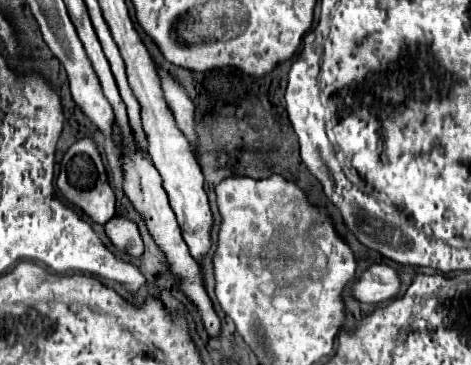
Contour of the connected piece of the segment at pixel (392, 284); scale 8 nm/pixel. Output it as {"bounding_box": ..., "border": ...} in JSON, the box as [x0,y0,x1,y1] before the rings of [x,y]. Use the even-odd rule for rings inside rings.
{"bounding_box":[353,264,401,304],"border":[[[387,264],[371,266],[353,286],[353,296],[359,302],[379,304],[397,296],[401,290],[399,274]]]}

